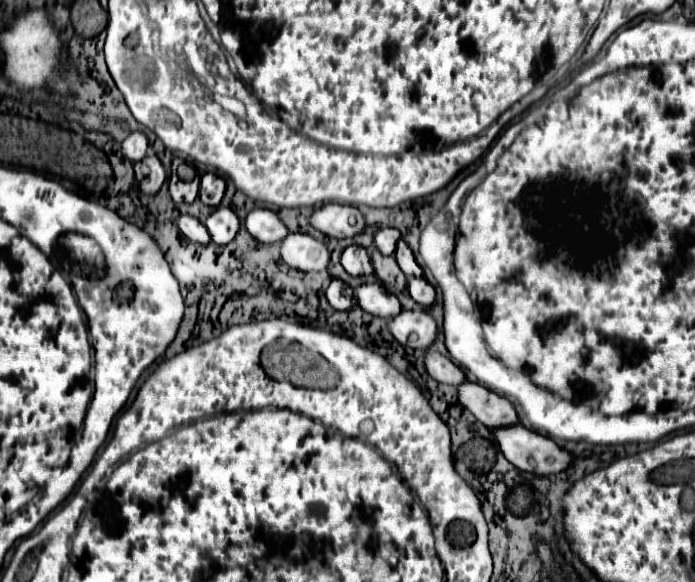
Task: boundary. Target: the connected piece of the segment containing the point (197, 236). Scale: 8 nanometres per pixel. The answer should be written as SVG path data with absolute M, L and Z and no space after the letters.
M181 216L179 218L179 228L181 232L191 240L191 242L197 242L197 244L211 244L211 236L207 232L207 228L197 220L197 218L191 218L191 216Z

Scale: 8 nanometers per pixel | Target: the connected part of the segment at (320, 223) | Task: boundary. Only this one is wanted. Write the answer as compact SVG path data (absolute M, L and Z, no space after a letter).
M327 204L315 210L311 224L329 238L353 238L365 230L365 218L355 206Z

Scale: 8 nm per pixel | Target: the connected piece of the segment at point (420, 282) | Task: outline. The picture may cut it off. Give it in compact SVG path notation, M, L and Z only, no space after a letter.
M409 278L409 294L417 304L425 308L435 302L435 288L425 278Z

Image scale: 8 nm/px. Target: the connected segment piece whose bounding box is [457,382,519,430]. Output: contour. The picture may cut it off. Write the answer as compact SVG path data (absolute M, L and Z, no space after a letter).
M465 382L463 386L457 386L457 390L459 390L459 402L487 428L495 430L499 426L519 424L517 410L507 398L473 382Z

